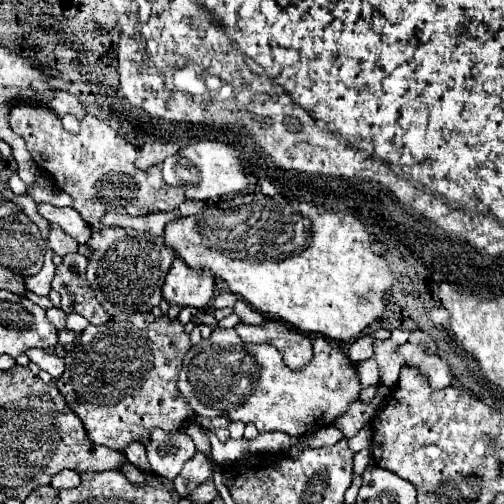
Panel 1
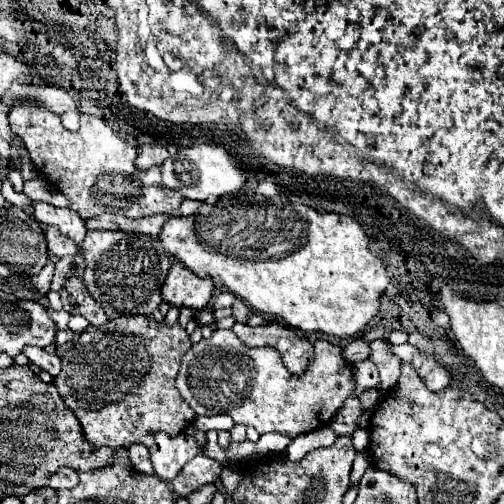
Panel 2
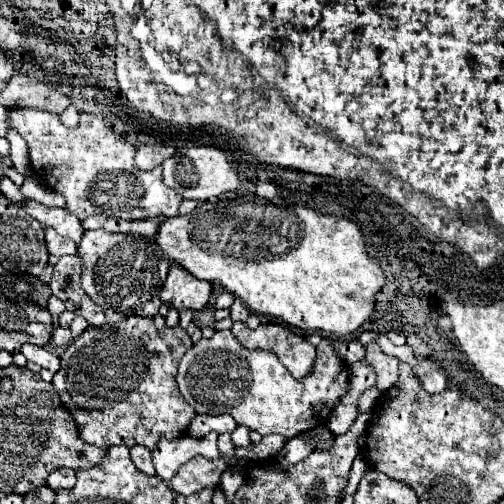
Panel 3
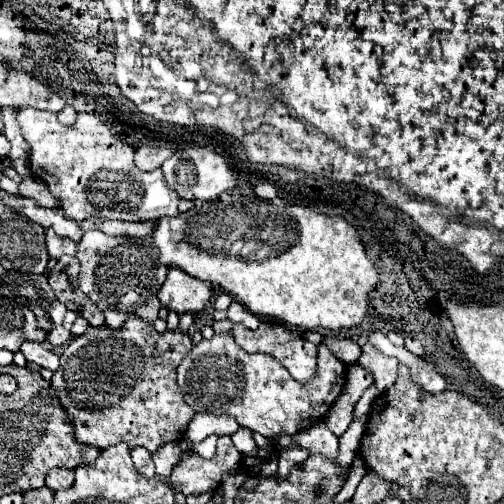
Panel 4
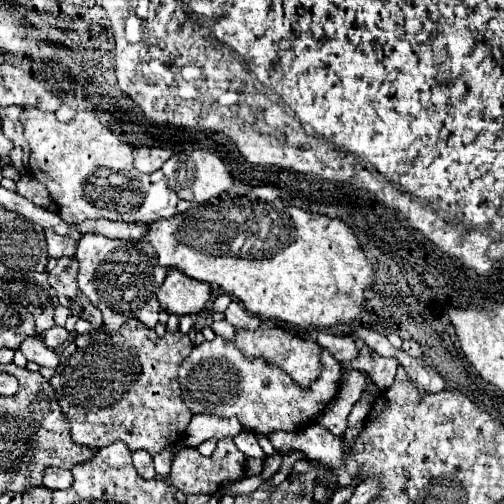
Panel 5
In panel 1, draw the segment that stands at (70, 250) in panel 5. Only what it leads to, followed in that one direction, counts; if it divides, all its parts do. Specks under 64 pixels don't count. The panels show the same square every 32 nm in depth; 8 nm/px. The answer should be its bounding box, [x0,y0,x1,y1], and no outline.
[48,224,78,256]

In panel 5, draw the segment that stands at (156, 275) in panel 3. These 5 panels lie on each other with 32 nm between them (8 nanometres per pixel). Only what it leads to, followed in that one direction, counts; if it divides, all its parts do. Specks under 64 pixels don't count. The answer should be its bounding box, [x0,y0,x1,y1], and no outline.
[76,232,168,332]

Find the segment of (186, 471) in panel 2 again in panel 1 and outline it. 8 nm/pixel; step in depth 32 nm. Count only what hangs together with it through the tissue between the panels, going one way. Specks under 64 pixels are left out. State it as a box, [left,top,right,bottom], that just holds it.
[174,452,214,498]

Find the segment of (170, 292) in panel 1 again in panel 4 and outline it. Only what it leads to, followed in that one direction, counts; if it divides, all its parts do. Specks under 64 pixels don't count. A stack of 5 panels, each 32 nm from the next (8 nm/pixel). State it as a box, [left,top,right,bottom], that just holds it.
[158,266,212,314]

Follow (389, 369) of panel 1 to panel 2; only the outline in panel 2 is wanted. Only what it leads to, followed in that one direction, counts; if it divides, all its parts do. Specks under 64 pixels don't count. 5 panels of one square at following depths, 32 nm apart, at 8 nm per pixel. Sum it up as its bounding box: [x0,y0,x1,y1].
[370,340,402,390]

